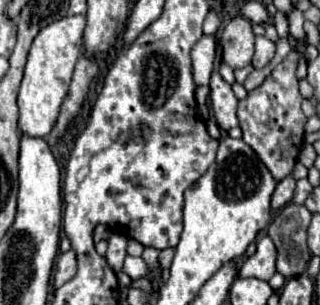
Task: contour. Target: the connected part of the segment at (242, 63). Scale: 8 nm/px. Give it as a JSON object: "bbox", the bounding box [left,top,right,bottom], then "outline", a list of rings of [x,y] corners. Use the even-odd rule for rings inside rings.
{"bbox":[219,16,253,70],"outline":[[[235,16],[219,34],[219,44],[223,48],[221,60],[233,70],[245,68],[253,58],[253,40],[251,22],[243,16]]]}

